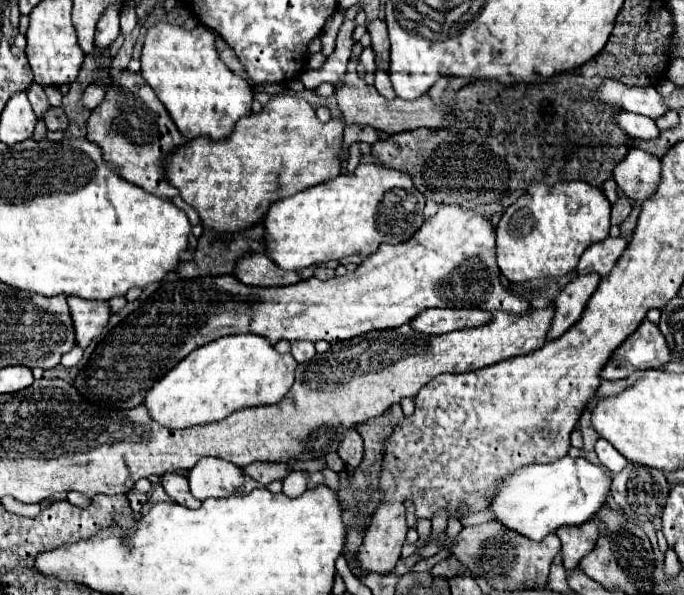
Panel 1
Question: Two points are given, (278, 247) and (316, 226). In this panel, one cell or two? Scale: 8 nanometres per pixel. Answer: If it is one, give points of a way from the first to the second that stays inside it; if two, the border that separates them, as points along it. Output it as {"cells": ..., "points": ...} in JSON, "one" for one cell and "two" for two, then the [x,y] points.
{"cells":"one","points":[[308,236]]}

